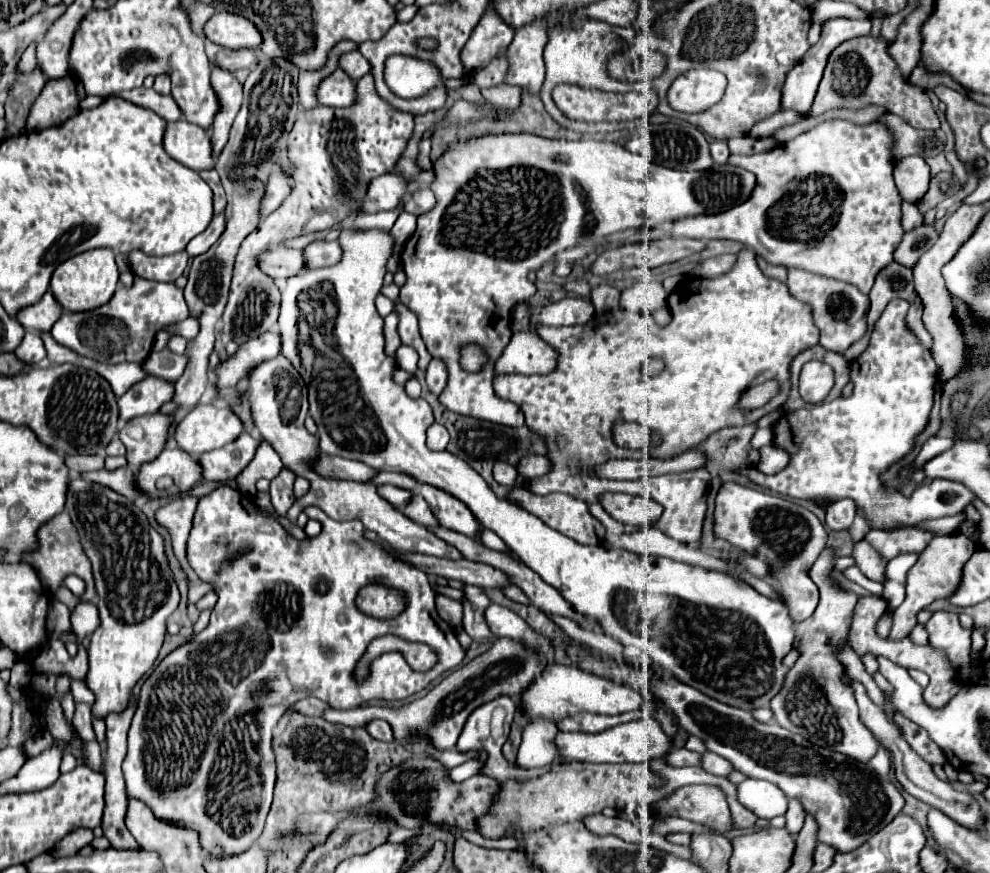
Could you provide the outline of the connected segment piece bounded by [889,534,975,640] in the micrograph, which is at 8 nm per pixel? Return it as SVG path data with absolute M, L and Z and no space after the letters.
M951 534L951 536L935 536L929 546L923 550L919 556L917 564L907 572L907 598L905 602L893 612L893 628L889 638L891 640L903 640L909 636L909 632L917 626L917 612L929 606L933 600L947 598L949 594L955 592L961 580L961 570L967 558L973 552L973 544L965 534Z

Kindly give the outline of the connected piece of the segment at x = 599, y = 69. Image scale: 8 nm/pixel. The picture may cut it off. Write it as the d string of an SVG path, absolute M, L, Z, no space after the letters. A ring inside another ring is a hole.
M573 18L569 22L559 24L559 30L549 30L547 28L547 38L549 40L547 40L545 52L543 52L545 66L547 66L547 76L545 76L545 84L543 84L543 90L541 90L541 100L543 100L545 110L549 112L549 116L555 122L559 122L563 128L567 128L567 130L589 132L589 134L609 132L609 124L589 124L589 122L567 120L561 114L561 110L555 106L553 98L551 98L551 90L559 82L583 86L583 88L599 88L599 90L605 90L603 86L607 86L607 90L611 90L611 92L631 92L631 90L637 90L637 92L645 94L645 98L649 100L649 110L653 112L657 108L657 92L647 82L617 80L613 76L609 76L609 72L607 72L609 58L613 58L615 54L619 54L623 50L623 46L627 46L629 40L635 40L637 36L639 36L639 28L637 26L633 26L633 28L617 28L617 26L611 26L607 22L591 20L591 18L585 18L585 20L583 18ZM559 68L561 68L561 72L559 72ZM603 70L605 70L607 76L603 76Z

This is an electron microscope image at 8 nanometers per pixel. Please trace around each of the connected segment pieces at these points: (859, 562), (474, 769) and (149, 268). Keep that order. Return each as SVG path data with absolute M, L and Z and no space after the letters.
M865 540L855 544L853 558L856 566L869 579L883 582L885 580L885 559Z
M469 760L469 762L461 764L461 766L451 768L449 774L451 774L451 780L453 780L453 782L461 782L461 780L467 780L467 778L479 774L481 770L483 770L483 762L479 762L479 760Z
M131 250L127 254L129 264L131 264L131 272L139 278L147 278L147 280L157 280L157 282L175 282L183 270L187 268L187 254L179 252L179 254L169 254L167 258L159 258L159 256L147 256L141 250Z

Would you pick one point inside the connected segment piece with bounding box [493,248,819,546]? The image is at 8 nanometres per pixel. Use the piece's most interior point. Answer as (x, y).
(728, 331)

